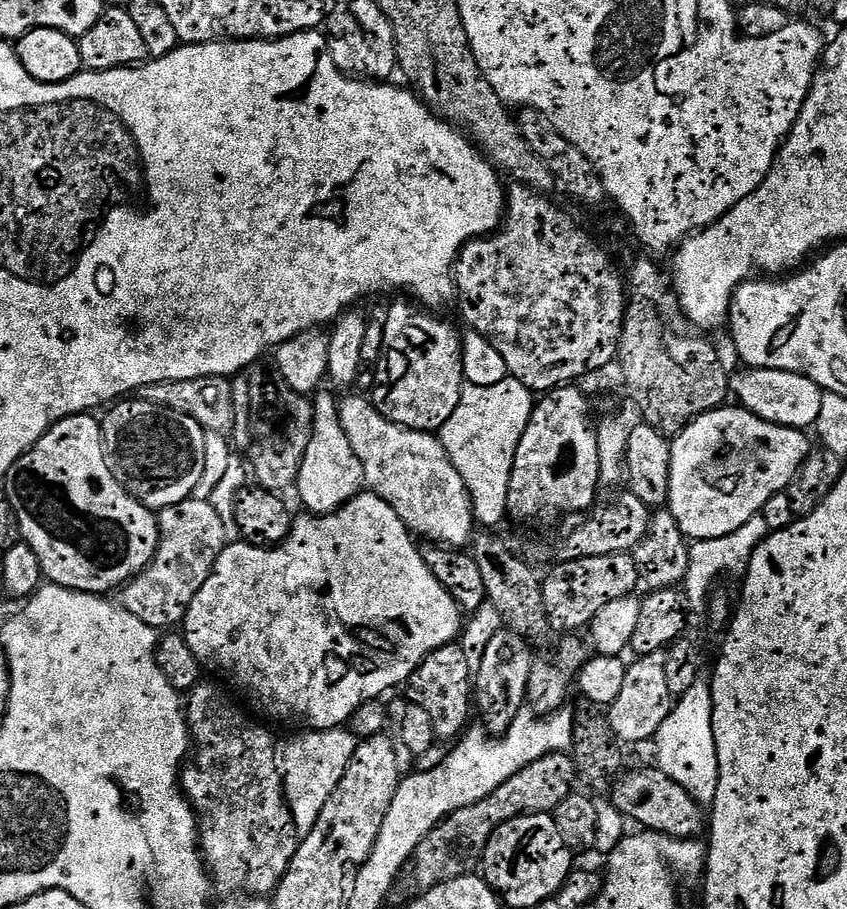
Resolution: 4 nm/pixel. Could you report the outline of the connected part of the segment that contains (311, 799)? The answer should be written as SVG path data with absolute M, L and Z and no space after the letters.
M343 727L325 728L317 730L307 738L307 741L297 741L288 751L286 765L287 789L291 795L292 808L295 809L296 820L299 821L299 829L306 834L318 822L318 814L322 814L322 806L334 794L340 779L344 777L344 771L348 769L349 762L356 752L357 737L344 732Z

